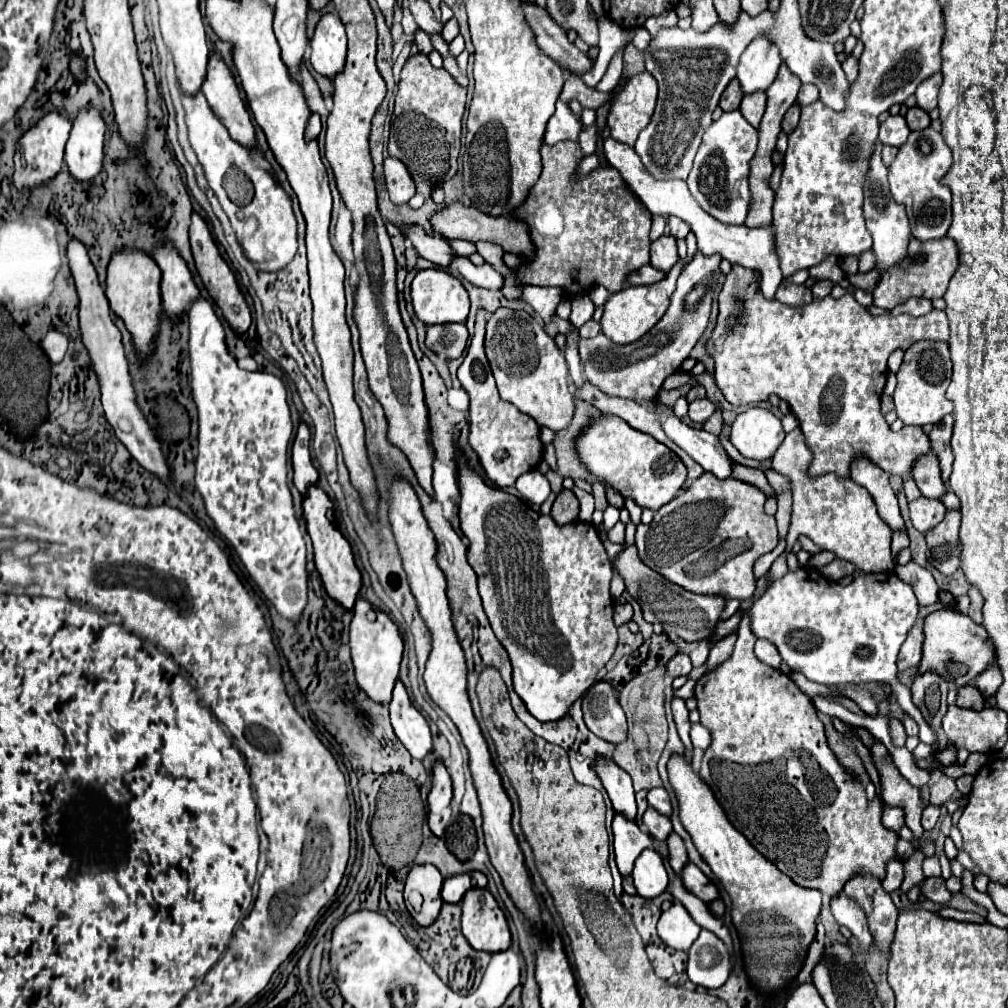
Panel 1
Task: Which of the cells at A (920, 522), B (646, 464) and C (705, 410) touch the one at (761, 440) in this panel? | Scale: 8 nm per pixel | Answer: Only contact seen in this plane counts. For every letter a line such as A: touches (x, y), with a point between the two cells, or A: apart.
A: apart
B: apart
C: apart

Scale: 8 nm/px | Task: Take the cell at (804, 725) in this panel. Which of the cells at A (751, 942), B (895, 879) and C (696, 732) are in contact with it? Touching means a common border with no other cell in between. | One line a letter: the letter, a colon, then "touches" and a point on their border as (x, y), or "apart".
A: touches (750, 842)
B: touches (886, 866)
C: touches (709, 733)

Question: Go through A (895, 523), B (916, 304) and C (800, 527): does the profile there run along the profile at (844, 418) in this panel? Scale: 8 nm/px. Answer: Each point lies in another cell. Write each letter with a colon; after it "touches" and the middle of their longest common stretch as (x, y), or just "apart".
A: touches (871, 462)
B: touches (910, 315)
C: touches (810, 460)

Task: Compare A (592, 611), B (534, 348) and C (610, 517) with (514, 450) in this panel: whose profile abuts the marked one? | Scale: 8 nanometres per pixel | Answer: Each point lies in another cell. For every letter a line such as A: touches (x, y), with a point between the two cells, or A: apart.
A: touches (493, 485)
B: touches (496, 382)
C: apart

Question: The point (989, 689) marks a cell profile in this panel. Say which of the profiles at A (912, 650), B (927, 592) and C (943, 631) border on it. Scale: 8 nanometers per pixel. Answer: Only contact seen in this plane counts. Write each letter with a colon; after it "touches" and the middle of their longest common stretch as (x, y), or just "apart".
A: apart
B: apart
C: touches (981, 671)

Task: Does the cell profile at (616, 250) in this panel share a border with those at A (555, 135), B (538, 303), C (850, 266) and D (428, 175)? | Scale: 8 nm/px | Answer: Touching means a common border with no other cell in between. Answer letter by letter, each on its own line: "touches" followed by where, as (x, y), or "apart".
A: touches (560, 142)
B: touches (546, 285)
C: apart
D: apart

